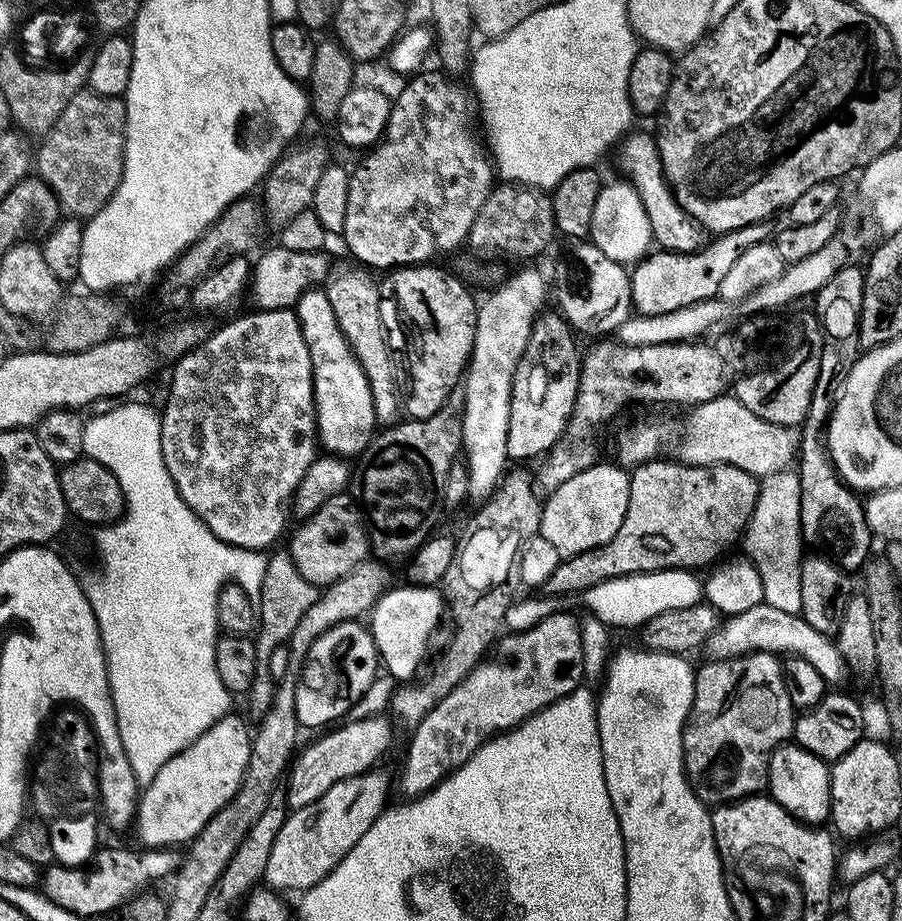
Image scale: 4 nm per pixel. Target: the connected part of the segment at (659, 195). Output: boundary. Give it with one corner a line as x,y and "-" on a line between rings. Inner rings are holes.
632,130
621,139
616,152
616,164
625,181
632,185
646,210
650,222
652,238
657,249
666,252
698,252
702,247
702,229
678,206
674,194
664,177
664,167
658,154
656,137
651,131
636,132

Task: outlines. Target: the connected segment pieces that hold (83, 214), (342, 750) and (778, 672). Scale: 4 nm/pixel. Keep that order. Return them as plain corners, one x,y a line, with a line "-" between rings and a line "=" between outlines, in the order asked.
91,90
74,94
58,122
43,137
34,168
52,187
51,195
72,218
91,218
106,206
120,185
124,169
124,101
119,96
100,96
=
378,715
358,721
347,721
331,729
320,740
312,743
304,752
295,757
289,769
286,782
286,804
289,809
301,808
313,804
334,782
352,777
356,773
369,771
392,742
392,726
387,717
=
750,652
729,660
708,660
695,674
692,708
682,734
684,773
694,794
705,806
719,806
763,793
768,783
768,759
776,747
793,739
797,717
777,653

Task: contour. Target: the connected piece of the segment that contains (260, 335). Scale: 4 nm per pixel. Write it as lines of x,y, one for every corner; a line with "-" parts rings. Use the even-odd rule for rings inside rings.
266,308
251,310
245,316
224,324
208,336
197,348
171,365
172,385
168,388
168,401
160,412
160,441
162,442
162,458
166,462
166,470
170,478
174,478
174,486
178,486
178,494
194,514
222,542
235,548
255,548
268,550
272,543
284,532
284,523
290,520
290,505
298,490
299,483
310,466
318,457
318,437
316,434
316,403
312,393
312,363
310,350
306,350
306,338
302,338
300,323
292,308

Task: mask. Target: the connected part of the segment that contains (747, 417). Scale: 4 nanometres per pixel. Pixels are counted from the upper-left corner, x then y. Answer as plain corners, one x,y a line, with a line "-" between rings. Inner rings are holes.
721,394
695,405
691,409
688,421
684,424
684,433
679,433
680,456
679,459
686,464
729,464
738,466
738,470
746,470
757,478
774,474
776,471
791,469
798,456
798,440
789,429
766,422
766,418
758,418
742,402
736,400
735,395

